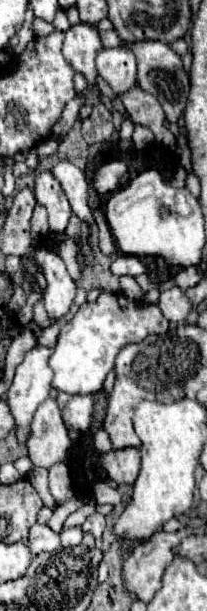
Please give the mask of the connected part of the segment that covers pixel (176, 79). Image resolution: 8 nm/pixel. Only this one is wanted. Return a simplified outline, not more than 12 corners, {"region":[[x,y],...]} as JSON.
{"region":[[102,32],[106,48],[126,46],[138,60],[140,88],[158,98],[168,124],[184,114],[190,76],[168,44],[122,42]]}

